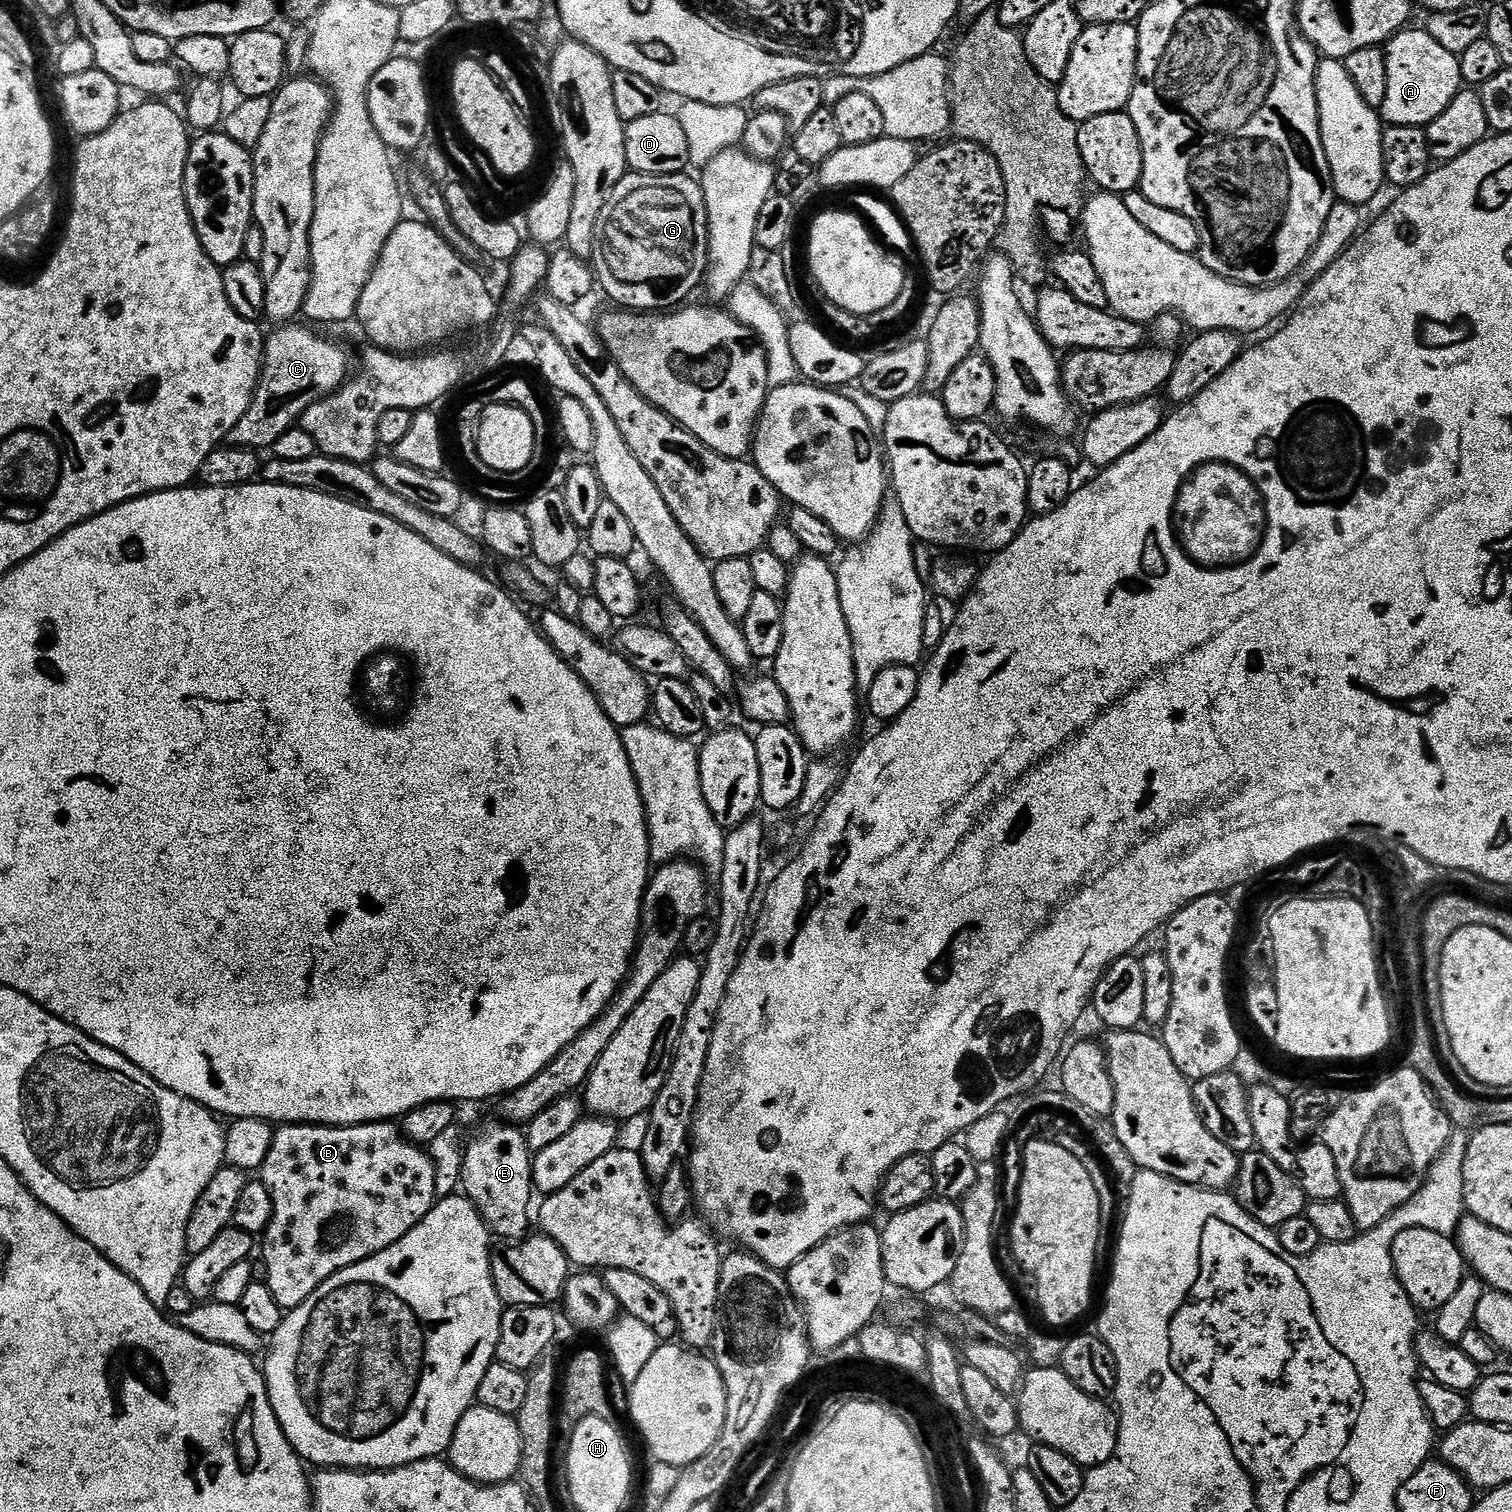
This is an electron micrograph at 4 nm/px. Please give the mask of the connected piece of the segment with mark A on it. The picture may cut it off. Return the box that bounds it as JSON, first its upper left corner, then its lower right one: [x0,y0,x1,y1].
[1382,27,1462,128]

